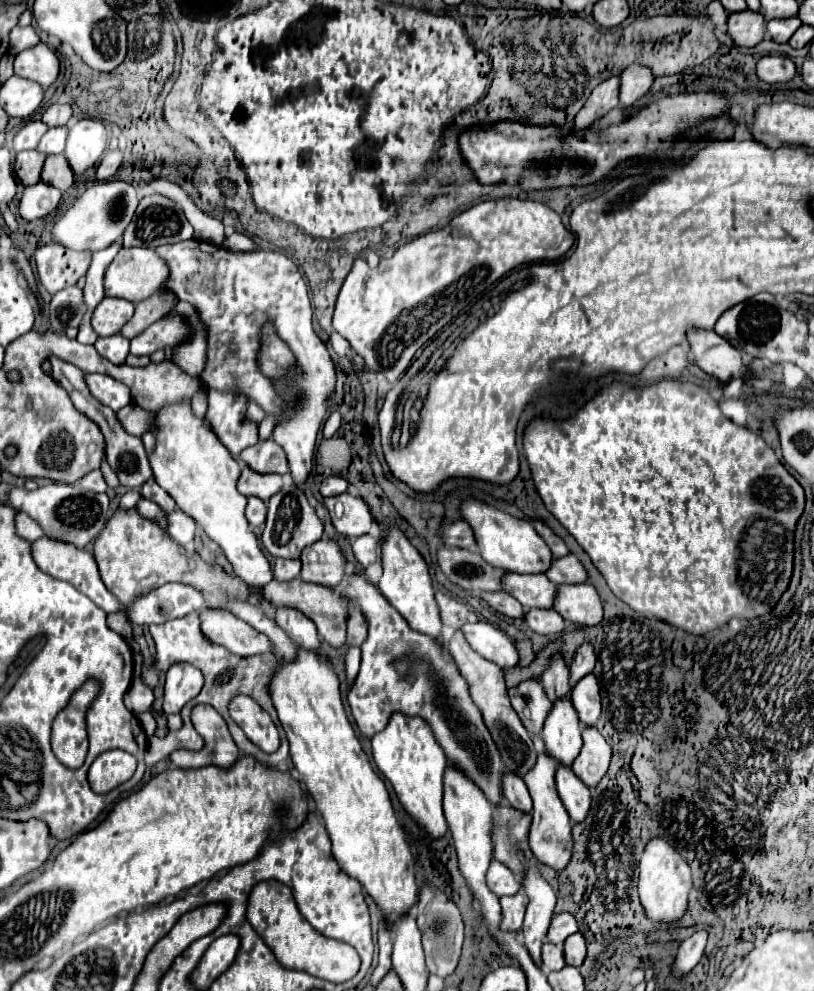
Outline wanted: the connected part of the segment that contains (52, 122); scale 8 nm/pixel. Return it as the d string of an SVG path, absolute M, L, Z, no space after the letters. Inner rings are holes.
M51 104L41 116L41 120L47 126L63 126L63 124L67 124L69 118L71 118L71 106L69 104Z

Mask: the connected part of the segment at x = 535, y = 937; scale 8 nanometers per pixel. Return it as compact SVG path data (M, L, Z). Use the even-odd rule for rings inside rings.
M525 848L527 872L521 880L525 894L529 896L529 906L525 914L523 934L525 934L525 948L529 950L533 962L541 968L541 946L551 926L551 918L555 914L555 892L553 888L541 878L535 866L535 858L529 848Z

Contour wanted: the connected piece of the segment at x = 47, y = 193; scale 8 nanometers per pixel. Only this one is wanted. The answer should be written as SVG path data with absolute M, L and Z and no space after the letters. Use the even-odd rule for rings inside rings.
M41 180L25 188L21 204L19 204L19 212L25 220L37 220L51 214L57 208L59 200L61 200L61 190Z

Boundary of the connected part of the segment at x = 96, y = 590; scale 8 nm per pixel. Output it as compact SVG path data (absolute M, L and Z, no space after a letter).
M43 536L39 538L37 542L33 542L33 560L37 562L37 566L53 576L53 578L59 578L59 580L65 580L69 584L73 584L81 594L85 594L87 598L91 598L99 608L103 608L107 614L111 612L117 612L119 610L119 602L115 600L115 596L111 596L111 592L105 588L105 584L101 582L99 578L99 572L97 572L97 562L95 562L95 556L83 548L77 548L75 544L67 544L63 540L53 540L49 536Z

